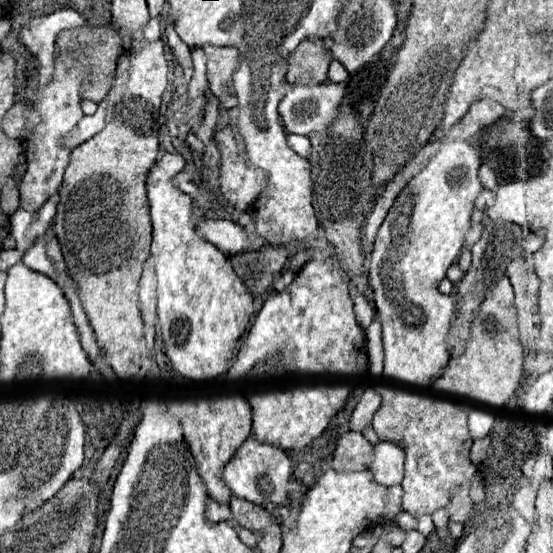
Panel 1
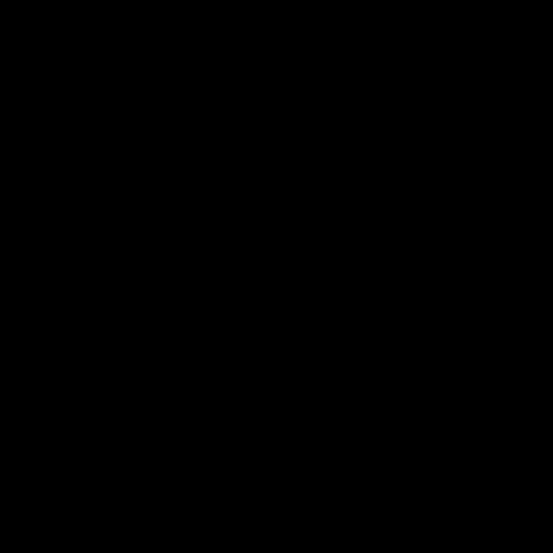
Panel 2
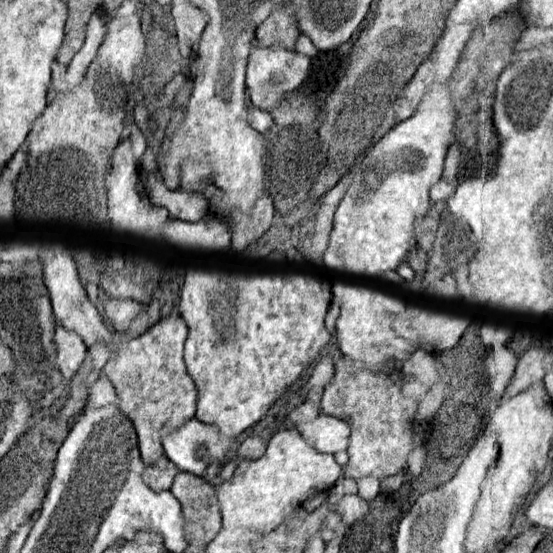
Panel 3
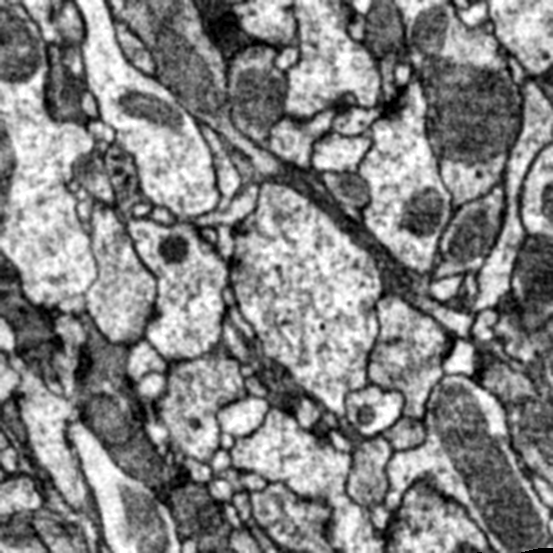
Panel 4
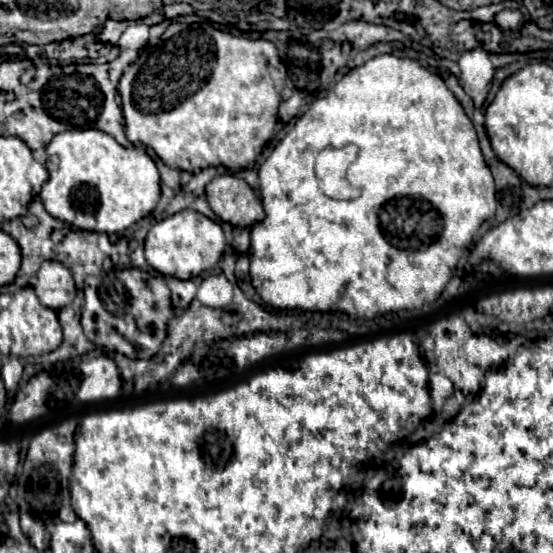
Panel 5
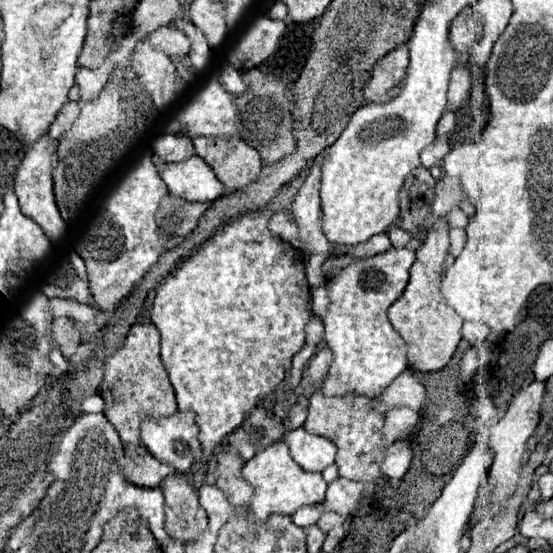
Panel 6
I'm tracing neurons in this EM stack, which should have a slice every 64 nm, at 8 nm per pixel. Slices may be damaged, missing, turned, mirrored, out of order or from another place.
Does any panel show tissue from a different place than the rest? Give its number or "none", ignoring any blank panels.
5

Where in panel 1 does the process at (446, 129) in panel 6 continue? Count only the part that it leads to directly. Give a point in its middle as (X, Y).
(488, 180)

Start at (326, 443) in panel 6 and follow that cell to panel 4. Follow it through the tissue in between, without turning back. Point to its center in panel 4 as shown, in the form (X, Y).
(242, 418)

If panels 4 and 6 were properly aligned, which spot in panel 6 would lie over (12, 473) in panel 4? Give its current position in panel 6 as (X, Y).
(547, 499)

